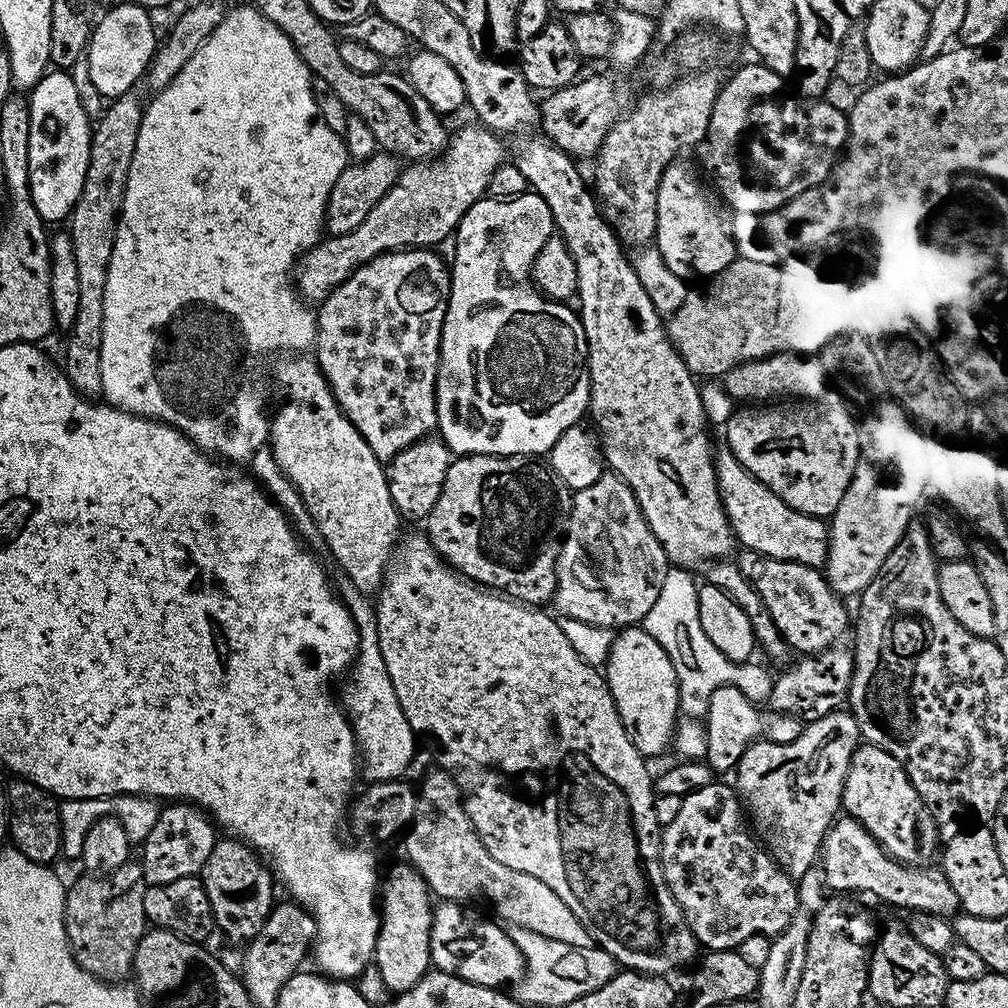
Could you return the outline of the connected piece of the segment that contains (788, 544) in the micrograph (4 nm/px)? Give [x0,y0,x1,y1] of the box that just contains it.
[718,447,830,570]

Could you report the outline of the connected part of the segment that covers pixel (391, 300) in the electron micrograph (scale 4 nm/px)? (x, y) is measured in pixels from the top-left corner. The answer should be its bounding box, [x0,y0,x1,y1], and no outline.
[314,250,451,462]

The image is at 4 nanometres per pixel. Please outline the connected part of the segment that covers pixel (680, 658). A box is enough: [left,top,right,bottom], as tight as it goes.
[642,570,775,719]

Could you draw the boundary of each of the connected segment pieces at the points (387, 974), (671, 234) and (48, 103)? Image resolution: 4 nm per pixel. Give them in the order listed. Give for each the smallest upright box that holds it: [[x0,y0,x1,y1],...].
[[374,866,434,994],[654,158,738,278],[30,74,92,225]]

